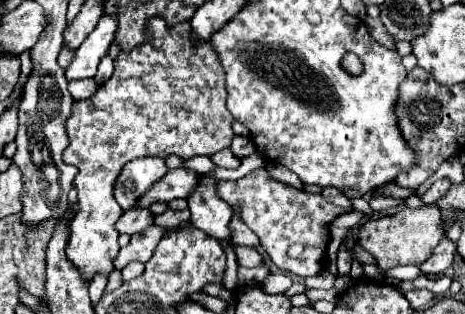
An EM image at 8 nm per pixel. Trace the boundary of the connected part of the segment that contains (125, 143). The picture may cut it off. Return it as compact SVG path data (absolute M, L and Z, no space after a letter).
M152 17L148 21L148 33L152 33L152 41L144 43L144 47L136 47L136 51L120 53L114 61L114 75L98 87L96 95L84 101L76 101L72 105L72 115L66 121L66 131L70 137L70 145L64 151L64 161L78 167L78 175L74 185L78 187L78 203L80 211L74 217L70 229L72 237L66 249L66 257L80 271L86 283L90 283L96 275L108 275L114 271L114 259L120 251L116 221L122 211L114 199L114 181L120 175L120 169L136 159L136 157L162 157L178 155L182 159L190 159L196 155L214 155L230 147L234 131L232 131L232 115L226 109L226 85L224 85L224 69L220 67L220 59L210 43L200 43L192 47L192 29L190 23L178 23L176 27L168 27L164 19Z

